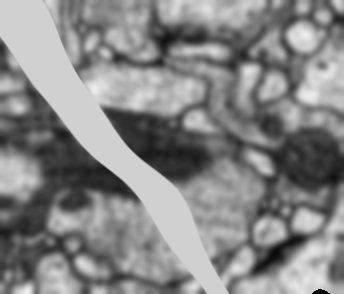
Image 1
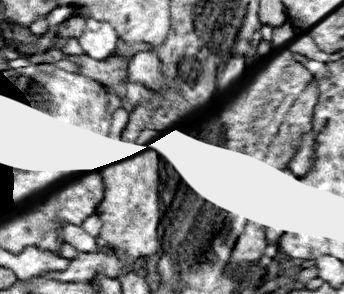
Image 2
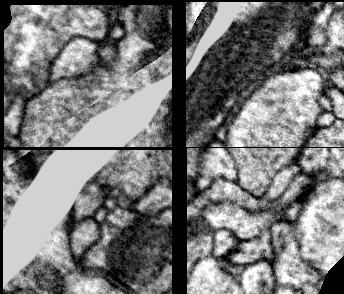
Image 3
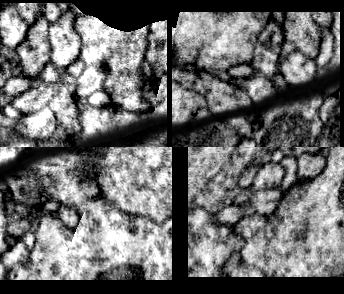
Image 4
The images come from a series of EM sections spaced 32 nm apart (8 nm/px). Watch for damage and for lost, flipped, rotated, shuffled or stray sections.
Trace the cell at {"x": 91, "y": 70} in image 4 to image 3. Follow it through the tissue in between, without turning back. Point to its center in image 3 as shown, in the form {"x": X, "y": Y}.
{"x": 341, "y": 108}

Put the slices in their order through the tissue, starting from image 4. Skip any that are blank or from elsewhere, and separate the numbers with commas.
4, 2, 1, 3

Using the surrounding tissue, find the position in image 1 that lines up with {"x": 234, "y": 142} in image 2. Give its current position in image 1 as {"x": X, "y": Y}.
{"x": 120, "y": 202}

